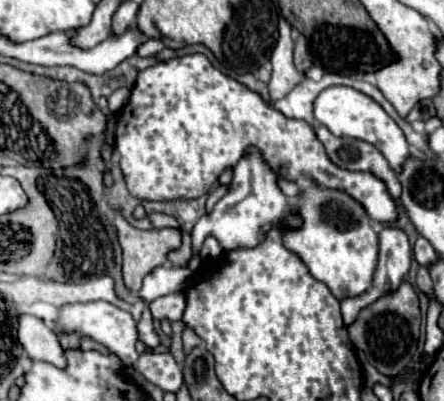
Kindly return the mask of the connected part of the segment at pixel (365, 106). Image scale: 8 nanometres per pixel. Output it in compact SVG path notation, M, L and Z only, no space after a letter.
M329 87L315 99L315 119L325 125L337 137L353 137L367 143L373 143L389 161L391 169L401 173L405 161L411 157L409 143L405 141L403 131L399 125L383 111L379 103L369 99L357 89L351 87Z

